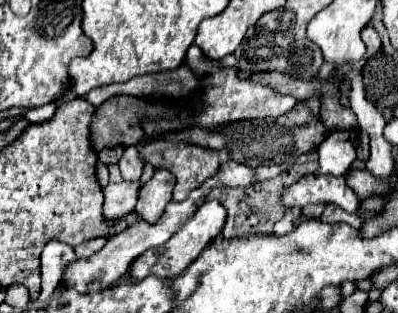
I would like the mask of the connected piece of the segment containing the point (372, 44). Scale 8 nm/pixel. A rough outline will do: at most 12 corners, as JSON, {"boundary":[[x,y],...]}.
{"boundary":[[365,26],[361,38],[365,42],[367,54],[361,62],[351,66],[361,66],[365,60],[381,48],[381,38],[373,26]]}

